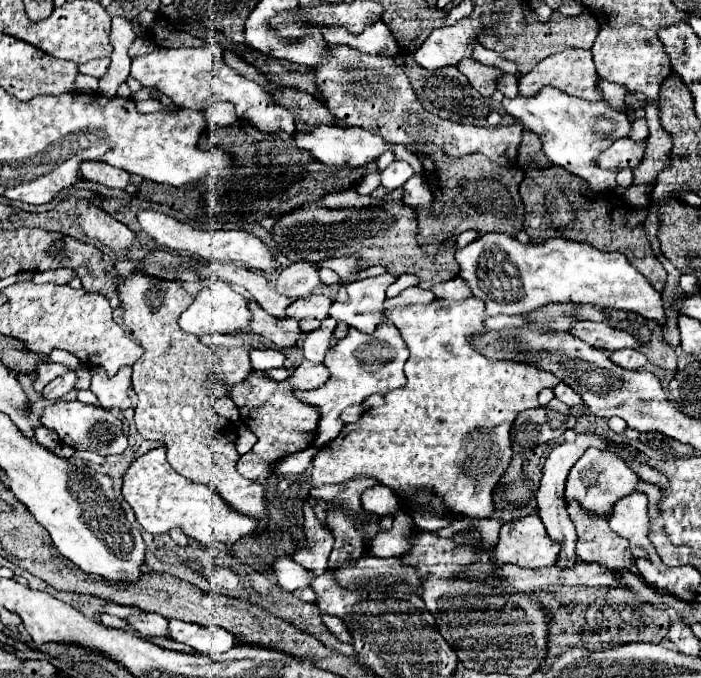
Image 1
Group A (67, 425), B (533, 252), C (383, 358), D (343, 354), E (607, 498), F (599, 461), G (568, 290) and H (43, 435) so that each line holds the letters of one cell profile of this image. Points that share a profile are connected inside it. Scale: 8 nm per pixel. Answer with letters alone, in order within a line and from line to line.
A
B G
C D
E F
H

